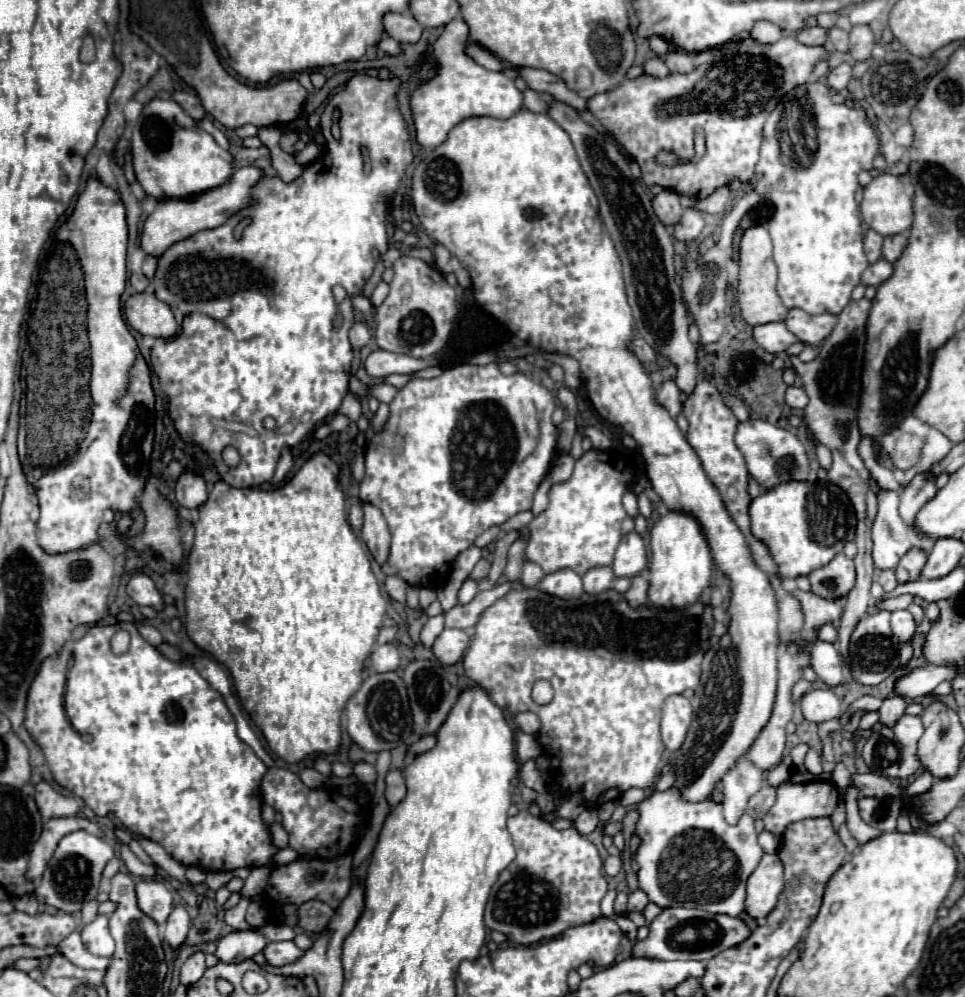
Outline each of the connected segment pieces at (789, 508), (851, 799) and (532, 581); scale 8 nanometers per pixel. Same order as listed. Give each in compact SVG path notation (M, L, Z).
M788 481L780 487L768 489L764 495L756 497L750 503L750 529L758 539L768 543L776 563L780 577L800 577L808 575L812 569L822 567L832 561L838 553L842 553L844 545L856 539L856 511L846 491L830 481Z
M850 785L848 787L848 795L846 795L846 825L848 825L848 831L854 835L854 839L862 845L870 839L874 839L876 835L880 835L880 831L872 831L872 827L868 827L860 815L858 815L858 807L856 807L856 801L858 801L858 791Z
M526 561L524 563L524 569L522 569L522 585L524 587L534 587L546 573L542 571L540 565L532 563L532 561Z

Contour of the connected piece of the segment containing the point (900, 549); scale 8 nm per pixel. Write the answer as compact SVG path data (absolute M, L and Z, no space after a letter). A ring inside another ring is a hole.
M878 491L878 515L872 527L872 557L876 571L894 569L912 547L920 547L922 551L926 551L922 541L914 537L912 529L900 519L898 501L898 491Z

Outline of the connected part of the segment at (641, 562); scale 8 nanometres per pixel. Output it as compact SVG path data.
M630 531L628 535L622 535L622 541L614 555L614 575L616 577L634 577L642 569L646 569L648 555L642 541L642 535L636 531Z

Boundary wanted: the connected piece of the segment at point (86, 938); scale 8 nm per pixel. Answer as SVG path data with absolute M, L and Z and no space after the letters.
M98 915L92 923L84 925L82 941L92 955L108 957L114 953L114 939L108 931L108 915Z

